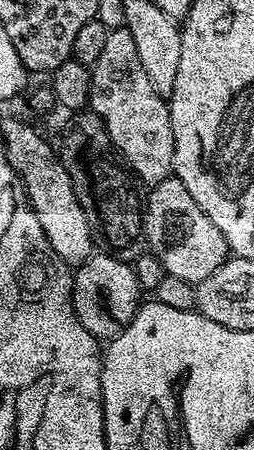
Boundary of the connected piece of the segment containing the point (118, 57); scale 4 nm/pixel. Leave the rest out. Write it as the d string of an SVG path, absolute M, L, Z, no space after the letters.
M124 25L109 30L106 42L102 44L102 53L98 53L91 68L90 107L104 123L112 144L120 152L120 158L128 164L133 176L141 184L151 185L169 178L173 174L174 129L168 104L150 85L150 80L142 69L134 37Z

